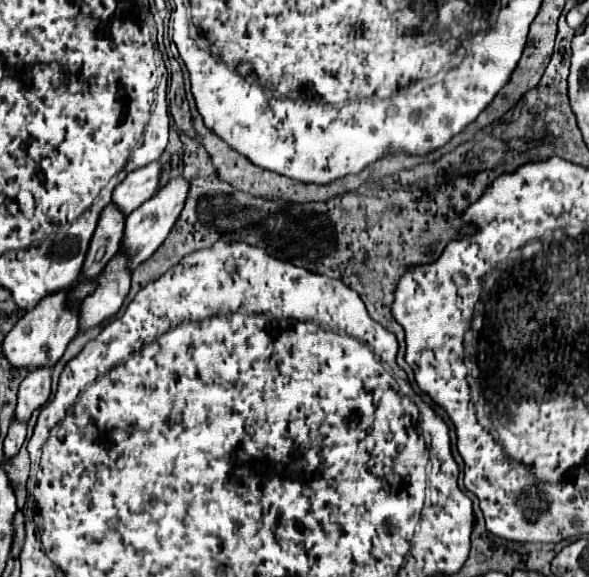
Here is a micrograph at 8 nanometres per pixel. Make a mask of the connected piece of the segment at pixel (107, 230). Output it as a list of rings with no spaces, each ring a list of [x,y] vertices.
[[[111,205],[103,209],[97,229],[91,237],[83,267],[81,267],[81,275],[83,277],[97,277],[105,265],[109,263],[109,259],[113,259],[113,253],[117,253],[119,249],[119,241],[121,241],[121,229],[125,227],[125,217],[121,217],[121,213],[117,213],[117,209],[113,209]]]

